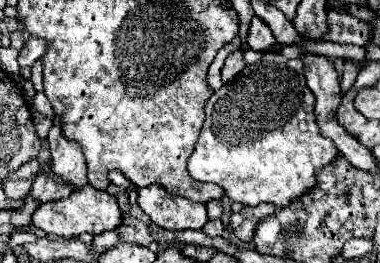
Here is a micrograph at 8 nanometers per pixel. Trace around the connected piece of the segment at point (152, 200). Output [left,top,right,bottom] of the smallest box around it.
[138,185,208,231]

